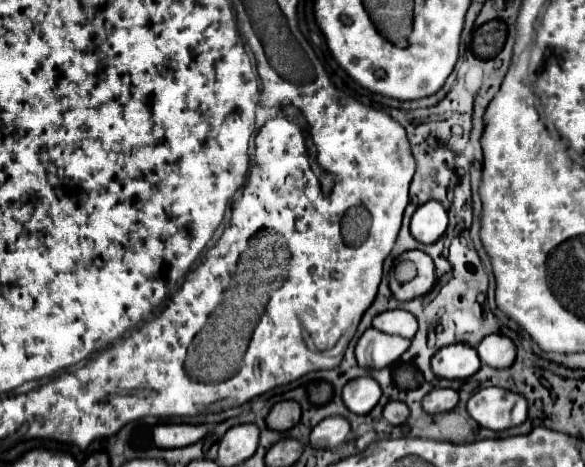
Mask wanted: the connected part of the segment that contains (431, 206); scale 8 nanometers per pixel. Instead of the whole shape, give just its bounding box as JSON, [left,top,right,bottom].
[410,201,448,243]

